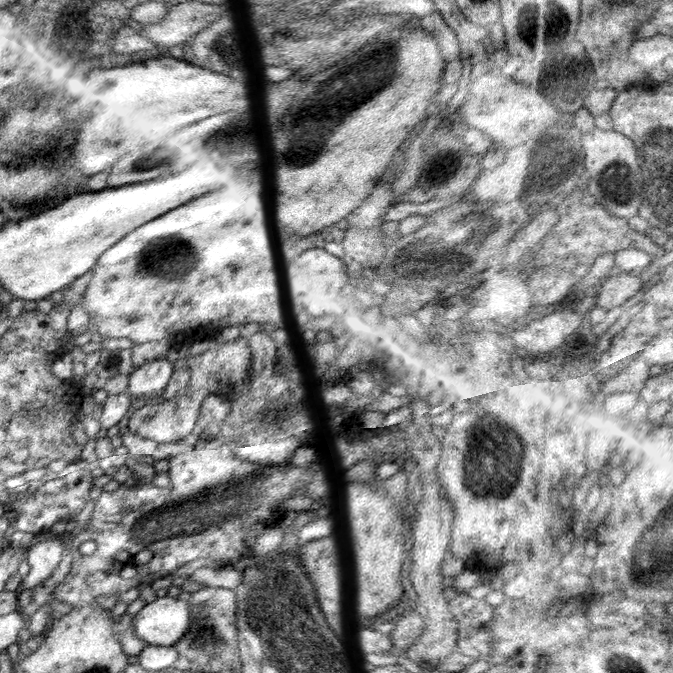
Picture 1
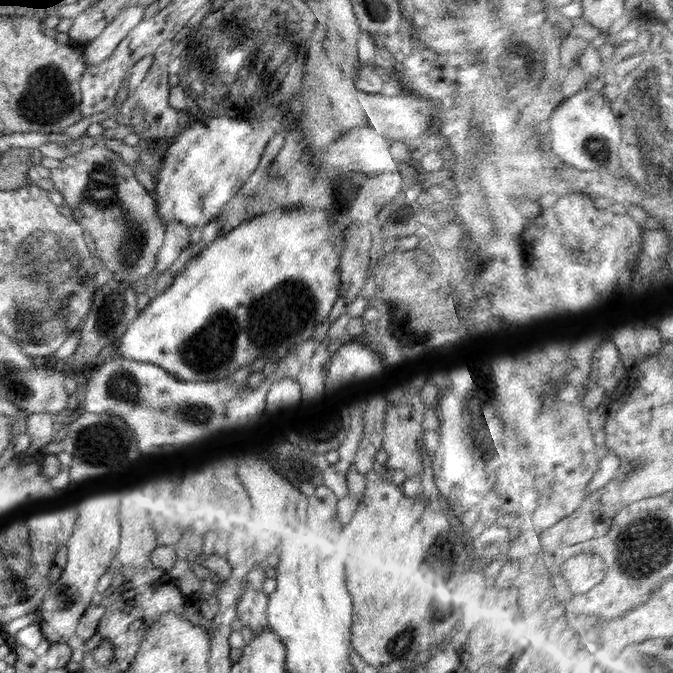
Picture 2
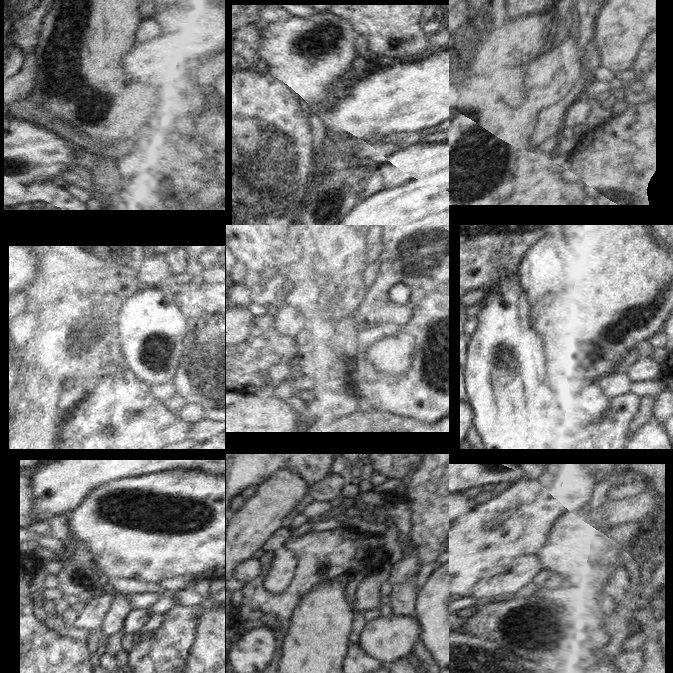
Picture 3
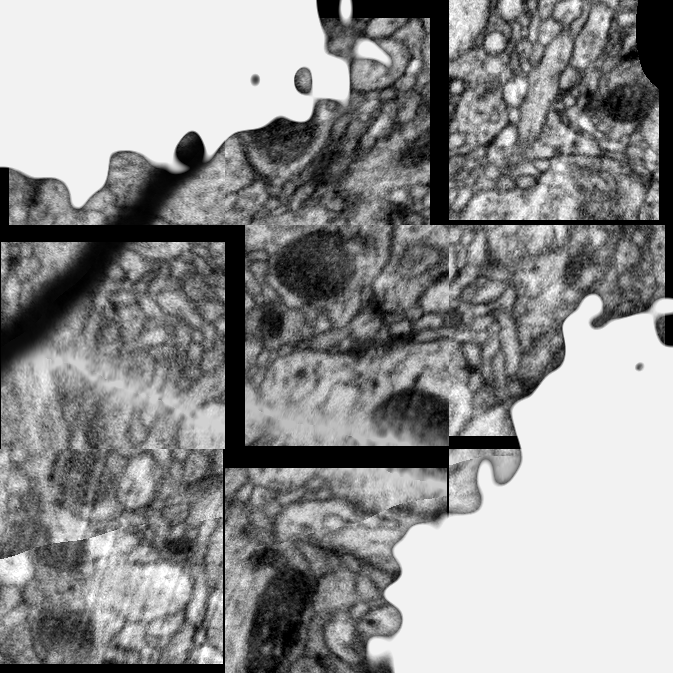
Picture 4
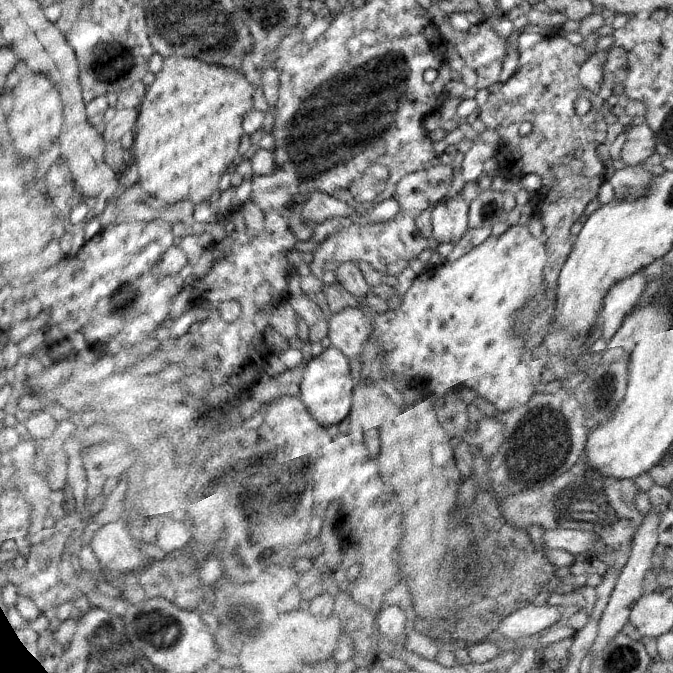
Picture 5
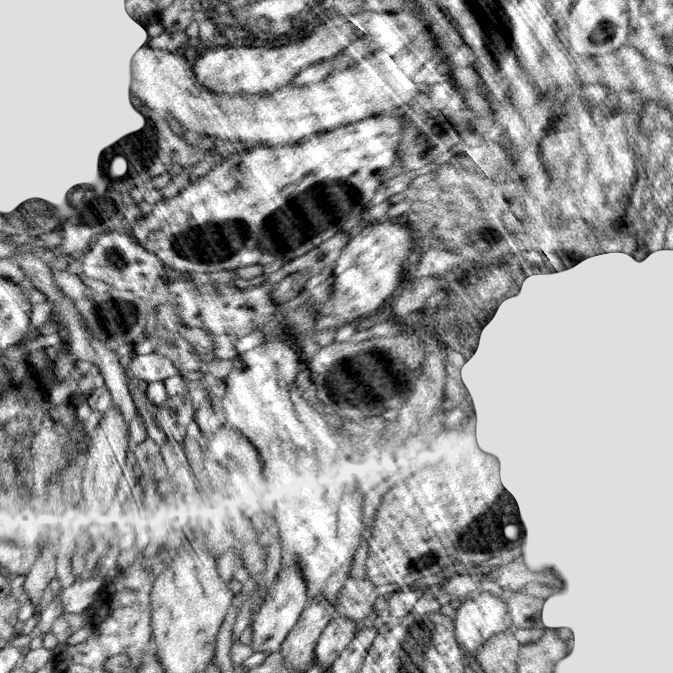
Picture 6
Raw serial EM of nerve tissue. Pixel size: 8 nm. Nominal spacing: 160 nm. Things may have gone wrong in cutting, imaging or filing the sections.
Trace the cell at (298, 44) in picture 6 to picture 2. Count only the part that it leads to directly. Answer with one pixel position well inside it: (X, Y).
(205, 167)

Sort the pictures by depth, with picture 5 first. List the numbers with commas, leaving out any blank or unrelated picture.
5, 1, 4, 3, 2, 6

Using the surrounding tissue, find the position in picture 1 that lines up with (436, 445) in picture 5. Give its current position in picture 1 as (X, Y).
(287, 192)

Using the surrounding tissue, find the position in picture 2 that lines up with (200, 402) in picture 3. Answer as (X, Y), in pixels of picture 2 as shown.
(654, 205)

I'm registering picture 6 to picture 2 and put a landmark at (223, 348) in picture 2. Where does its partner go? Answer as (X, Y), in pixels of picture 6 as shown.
(218, 249)

